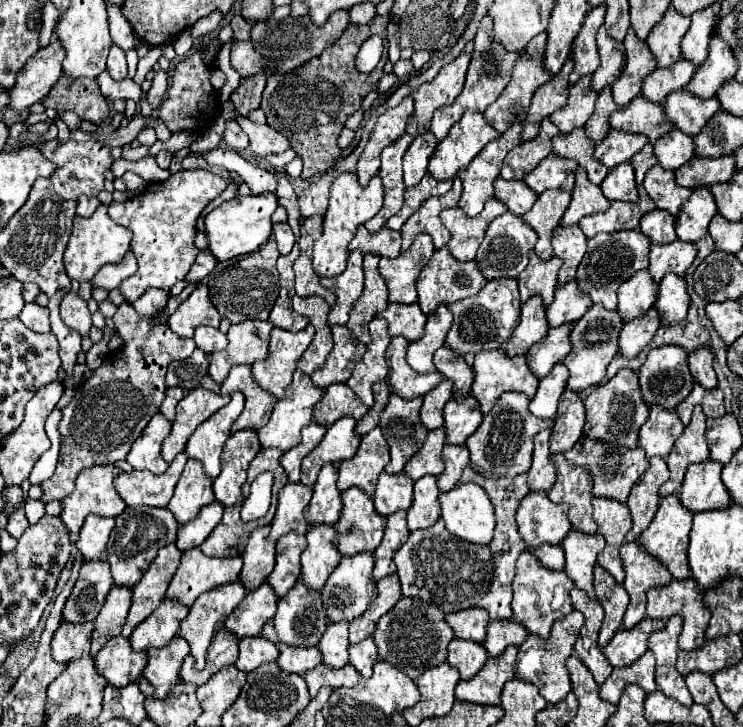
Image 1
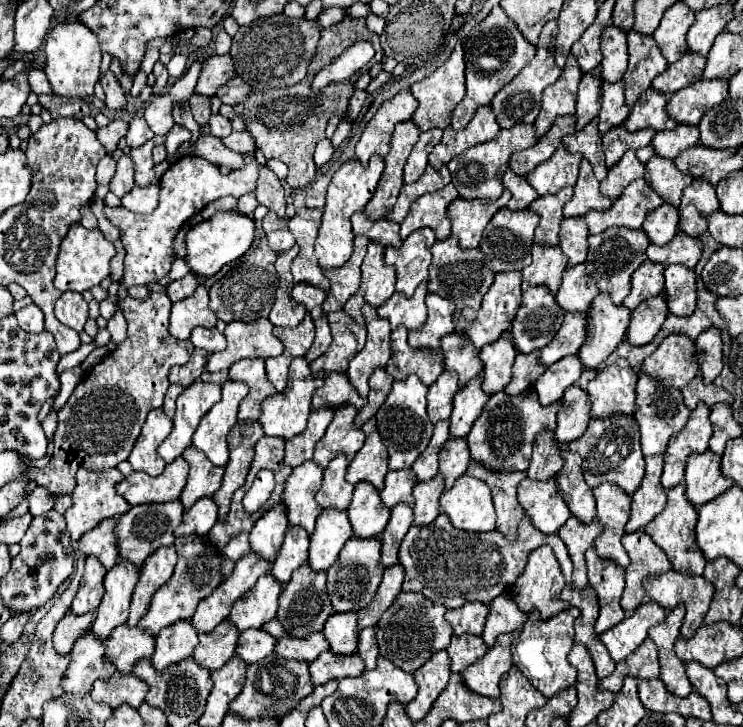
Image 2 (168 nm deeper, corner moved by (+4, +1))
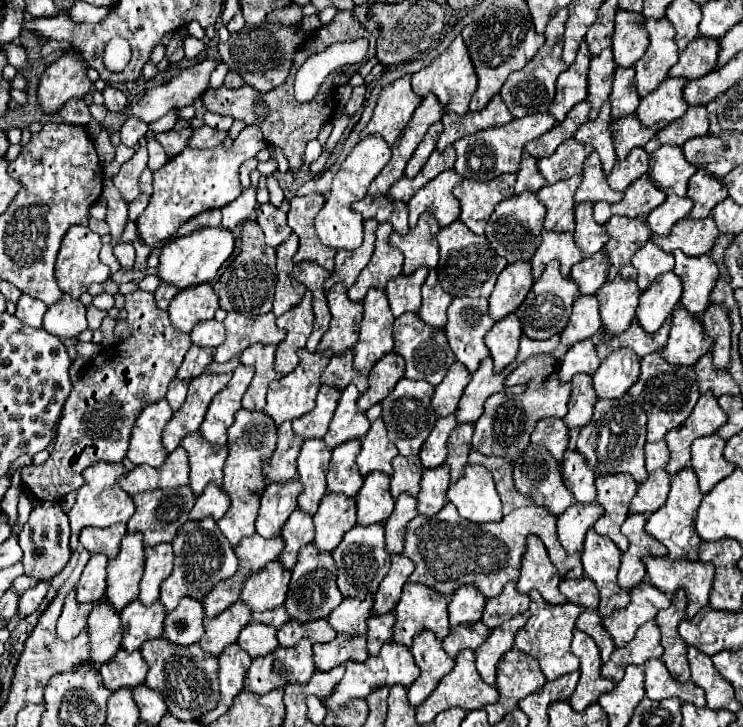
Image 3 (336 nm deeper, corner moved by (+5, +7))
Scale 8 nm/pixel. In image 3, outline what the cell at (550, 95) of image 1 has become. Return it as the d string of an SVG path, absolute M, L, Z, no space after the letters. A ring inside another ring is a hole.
M581 42L577 50L575 62L557 78L557 90L555 100L549 108L549 114L555 116L557 122L565 120L565 114L587 96L587 68L589 68L591 54L587 50L587 44Z

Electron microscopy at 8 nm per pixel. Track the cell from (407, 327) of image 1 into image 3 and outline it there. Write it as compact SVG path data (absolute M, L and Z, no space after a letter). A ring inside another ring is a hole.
M417 268L413 272L413 276L401 274L399 278L389 280L385 294L387 294L389 306L391 306L391 312L395 318L405 314L405 312L413 312L413 314L419 312L419 308L421 308L421 286L425 284L427 274L429 274L427 268Z

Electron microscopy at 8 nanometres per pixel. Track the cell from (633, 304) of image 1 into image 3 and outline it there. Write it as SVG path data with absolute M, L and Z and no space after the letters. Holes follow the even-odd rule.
M651 240L639 252L635 252L631 262L639 272L637 286L639 286L641 292L645 292L659 274L673 270L673 254L659 252L655 248L655 244L651 244Z

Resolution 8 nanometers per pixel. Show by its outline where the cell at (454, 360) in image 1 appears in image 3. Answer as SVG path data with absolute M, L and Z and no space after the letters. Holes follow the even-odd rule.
M455 298L449 306L447 316L449 320L445 326L445 334L455 360L465 364L469 372L475 372L481 360L489 356L483 336L495 324L487 316L487 300Z

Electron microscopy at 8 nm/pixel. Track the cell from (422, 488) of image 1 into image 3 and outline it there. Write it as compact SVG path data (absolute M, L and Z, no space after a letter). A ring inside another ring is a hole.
M443 464L433 470L425 470L421 478L421 492L417 496L417 510L423 516L435 516L447 502L445 492L449 488L449 468Z

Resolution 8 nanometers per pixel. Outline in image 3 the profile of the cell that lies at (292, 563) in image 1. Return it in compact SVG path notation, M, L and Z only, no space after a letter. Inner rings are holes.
M295 510L285 522L285 528L281 530L281 538L285 542L285 548L279 556L279 564L285 570L291 570L295 566L299 550L313 542L313 518L307 516L307 512Z

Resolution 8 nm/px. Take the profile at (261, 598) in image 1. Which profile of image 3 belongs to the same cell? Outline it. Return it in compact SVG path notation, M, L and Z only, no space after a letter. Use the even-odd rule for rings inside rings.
M271 562L245 582L241 602L245 602L253 612L273 610L285 602L289 580L291 572L281 568L277 562Z

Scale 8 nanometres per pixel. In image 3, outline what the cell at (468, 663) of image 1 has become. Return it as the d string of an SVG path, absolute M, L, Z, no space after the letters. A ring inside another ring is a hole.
M483 622L455 626L455 628L451 628L449 636L443 640L443 648L451 658L457 658L457 654L467 648L469 650L479 648L487 640L487 636L489 636L489 630L485 628Z

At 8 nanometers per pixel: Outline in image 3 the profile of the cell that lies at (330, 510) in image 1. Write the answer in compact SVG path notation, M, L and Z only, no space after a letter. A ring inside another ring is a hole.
M349 440L345 444L339 444L333 448L329 472L327 472L327 490L333 494L345 494L353 498L363 478L359 476L359 470L355 468L355 456L359 454L359 440Z

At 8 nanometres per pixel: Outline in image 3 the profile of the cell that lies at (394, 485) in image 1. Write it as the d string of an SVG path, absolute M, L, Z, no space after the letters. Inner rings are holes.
M397 456L393 460L393 476L391 476L391 496L397 498L399 494L419 494L419 480L421 480L421 462L417 456Z

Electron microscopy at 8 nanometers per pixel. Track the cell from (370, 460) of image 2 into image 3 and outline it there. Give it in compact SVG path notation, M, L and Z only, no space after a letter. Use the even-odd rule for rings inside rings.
M373 406L367 412L367 418L371 418L371 428L361 440L361 452L357 454L357 466L361 476L367 476L371 472L383 472L391 476L391 460L399 454L395 444L387 438L385 424L381 420L381 406Z

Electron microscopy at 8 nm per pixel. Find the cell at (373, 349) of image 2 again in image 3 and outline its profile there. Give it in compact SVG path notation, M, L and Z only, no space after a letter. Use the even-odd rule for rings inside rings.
M371 288L363 300L363 308L365 314L361 320L359 344L353 348L353 364L357 372L367 376L375 362L393 350L391 332L395 318L391 316L387 296L383 290Z

